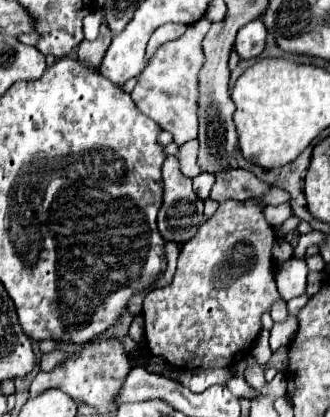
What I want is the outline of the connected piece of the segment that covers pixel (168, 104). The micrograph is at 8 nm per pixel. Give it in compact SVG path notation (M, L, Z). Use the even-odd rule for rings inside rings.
M203 17L197 23L187 25L187 31L183 37L179 37L179 41L159 47L155 57L147 63L145 71L137 77L137 87L131 93L135 105L145 115L155 119L163 131L169 131L177 145L197 139L197 75L205 61L201 41L209 27L211 21Z

